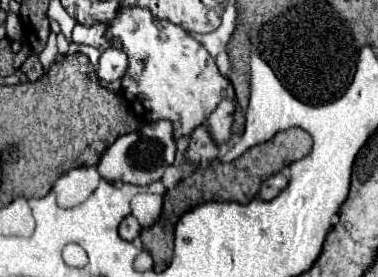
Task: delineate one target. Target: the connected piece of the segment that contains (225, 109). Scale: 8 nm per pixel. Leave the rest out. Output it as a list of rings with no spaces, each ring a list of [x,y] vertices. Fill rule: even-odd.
[[[224,99],[208,117],[206,129],[210,137],[214,139],[216,145],[224,145],[230,139],[230,127],[232,127],[232,113],[234,113],[234,103],[232,99]]]

